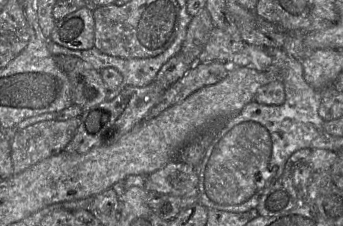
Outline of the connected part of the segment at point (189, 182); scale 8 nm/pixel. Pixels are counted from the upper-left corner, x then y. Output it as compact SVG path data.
M172 160L163 168L146 176L145 189L179 197L198 194L199 177L196 167Z

